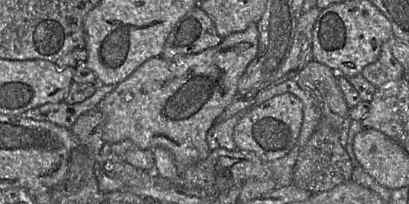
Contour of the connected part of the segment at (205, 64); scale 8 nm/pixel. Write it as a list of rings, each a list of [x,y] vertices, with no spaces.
[[[251,23],[245,31],[232,33],[217,46],[200,53],[171,59],[161,56],[148,59],[99,102],[97,108],[105,116],[103,140],[107,144],[130,140],[142,150],[163,147],[171,153],[178,176],[182,175],[188,167],[208,157],[211,150],[206,141],[207,133],[217,117],[238,95],[238,81],[255,59],[258,43],[257,23]]]

